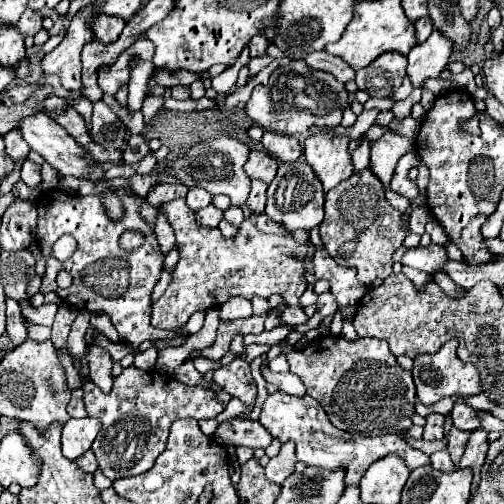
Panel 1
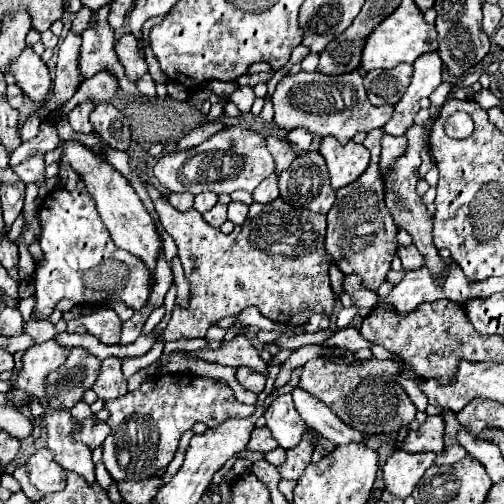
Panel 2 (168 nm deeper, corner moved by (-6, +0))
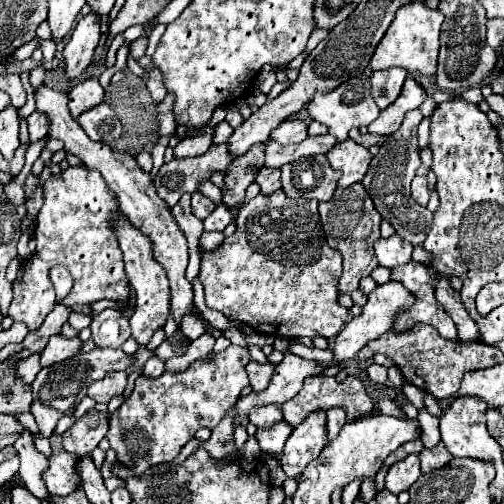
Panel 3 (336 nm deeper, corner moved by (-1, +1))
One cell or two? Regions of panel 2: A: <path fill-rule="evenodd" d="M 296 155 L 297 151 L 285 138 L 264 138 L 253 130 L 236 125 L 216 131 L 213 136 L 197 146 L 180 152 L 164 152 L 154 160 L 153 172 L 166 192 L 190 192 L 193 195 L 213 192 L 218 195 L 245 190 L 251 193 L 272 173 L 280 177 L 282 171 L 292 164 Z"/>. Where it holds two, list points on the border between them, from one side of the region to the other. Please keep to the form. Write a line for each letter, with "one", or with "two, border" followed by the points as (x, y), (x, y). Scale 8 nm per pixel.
A: two, border (265, 138), (265, 145), (273, 160), (274, 172)

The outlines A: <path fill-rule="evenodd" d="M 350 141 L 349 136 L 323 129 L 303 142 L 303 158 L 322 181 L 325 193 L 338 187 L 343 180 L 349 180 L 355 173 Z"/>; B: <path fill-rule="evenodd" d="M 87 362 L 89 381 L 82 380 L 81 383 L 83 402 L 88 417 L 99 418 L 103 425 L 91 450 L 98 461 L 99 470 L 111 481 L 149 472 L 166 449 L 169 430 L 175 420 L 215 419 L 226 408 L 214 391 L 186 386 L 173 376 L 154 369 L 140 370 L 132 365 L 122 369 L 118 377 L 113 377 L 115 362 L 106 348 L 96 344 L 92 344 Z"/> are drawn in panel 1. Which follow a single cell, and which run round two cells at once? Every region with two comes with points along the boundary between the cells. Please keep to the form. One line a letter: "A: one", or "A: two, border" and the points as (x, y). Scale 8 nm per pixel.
A: one
B: two, border (114, 377), (111, 390), (107, 392), (104, 392), (93, 382), (89, 381)

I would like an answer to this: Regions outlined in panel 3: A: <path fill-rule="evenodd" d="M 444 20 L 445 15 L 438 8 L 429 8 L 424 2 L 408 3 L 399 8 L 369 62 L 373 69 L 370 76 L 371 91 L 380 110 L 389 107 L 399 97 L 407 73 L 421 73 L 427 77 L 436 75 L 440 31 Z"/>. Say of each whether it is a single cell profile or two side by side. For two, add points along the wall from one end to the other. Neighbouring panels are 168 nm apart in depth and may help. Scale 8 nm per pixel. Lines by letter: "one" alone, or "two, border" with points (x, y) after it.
A: two, border (373, 72), (390, 66), (402, 67), (408, 72)

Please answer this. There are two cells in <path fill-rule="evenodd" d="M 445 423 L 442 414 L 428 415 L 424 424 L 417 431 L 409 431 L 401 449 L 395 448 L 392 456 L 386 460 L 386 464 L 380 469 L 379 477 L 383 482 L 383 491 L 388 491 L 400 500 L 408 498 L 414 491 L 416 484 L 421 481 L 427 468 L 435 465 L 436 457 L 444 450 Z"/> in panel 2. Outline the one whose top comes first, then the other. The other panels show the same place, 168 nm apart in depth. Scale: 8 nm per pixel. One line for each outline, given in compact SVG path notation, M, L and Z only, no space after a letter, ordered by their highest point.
M442 414L428 415L420 429L409 431L401 449L412 453L432 451L440 455L444 450L444 433L445 423Z
M395 448L380 469L383 491L388 491L389 495L400 500L408 498L426 469L435 465L437 456L439 455L432 451L412 453Z

